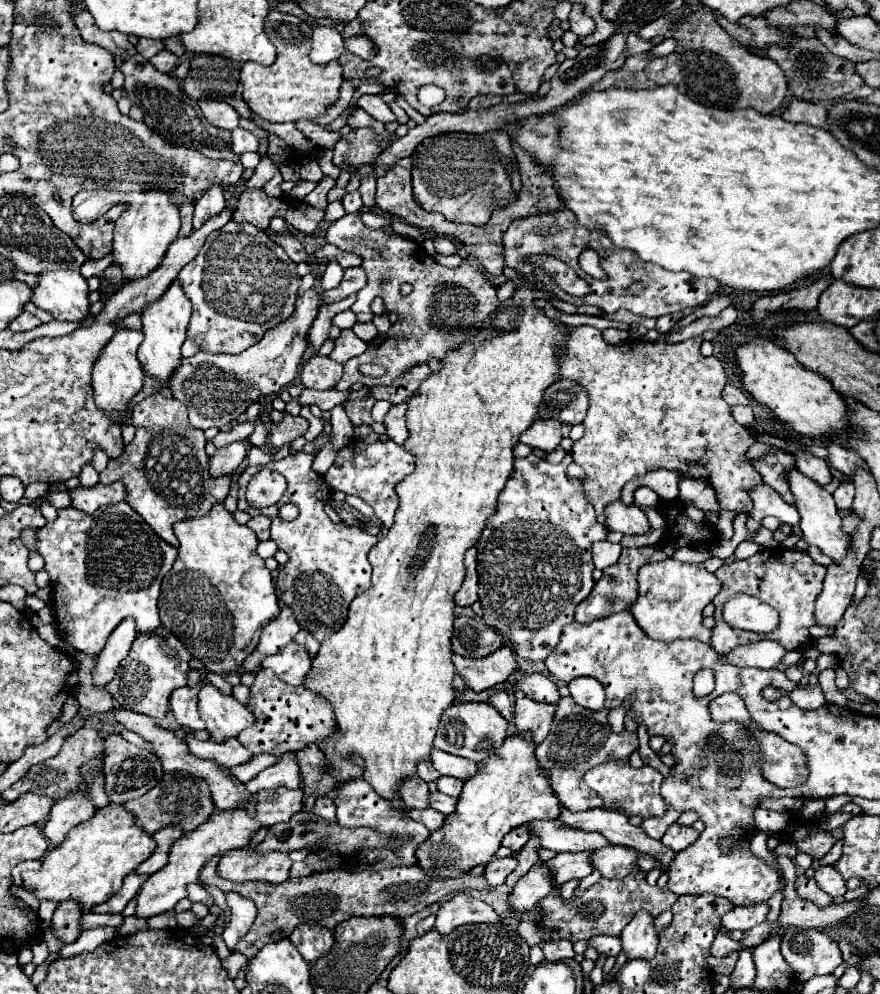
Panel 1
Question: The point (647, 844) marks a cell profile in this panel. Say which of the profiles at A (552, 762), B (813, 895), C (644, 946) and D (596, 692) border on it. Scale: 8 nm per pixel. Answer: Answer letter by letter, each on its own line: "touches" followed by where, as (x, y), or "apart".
A: touches (580, 810)
B: apart
C: apart
D: apart

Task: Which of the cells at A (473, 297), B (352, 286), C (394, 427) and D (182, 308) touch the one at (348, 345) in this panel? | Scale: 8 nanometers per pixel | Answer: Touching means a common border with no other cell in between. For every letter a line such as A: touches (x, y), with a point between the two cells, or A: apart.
A: touches (356, 356)
B: apart
C: apart
D: apart

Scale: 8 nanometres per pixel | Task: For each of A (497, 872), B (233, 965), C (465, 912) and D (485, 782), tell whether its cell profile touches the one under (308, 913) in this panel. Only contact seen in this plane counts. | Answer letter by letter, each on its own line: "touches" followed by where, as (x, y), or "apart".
A: touches (487, 881)
B: touches (242, 954)
C: touches (453, 893)
D: touches (440, 876)

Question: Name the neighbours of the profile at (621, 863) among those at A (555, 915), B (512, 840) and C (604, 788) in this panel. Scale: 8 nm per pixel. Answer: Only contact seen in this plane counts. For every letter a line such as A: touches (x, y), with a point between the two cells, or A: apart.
A: touches (619, 878)
B: apart
C: apart

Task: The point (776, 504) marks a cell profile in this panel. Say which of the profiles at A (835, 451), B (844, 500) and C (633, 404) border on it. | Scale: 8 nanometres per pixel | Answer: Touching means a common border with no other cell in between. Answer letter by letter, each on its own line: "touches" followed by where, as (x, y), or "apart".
A: apart
B: apart
C: touches (752, 498)

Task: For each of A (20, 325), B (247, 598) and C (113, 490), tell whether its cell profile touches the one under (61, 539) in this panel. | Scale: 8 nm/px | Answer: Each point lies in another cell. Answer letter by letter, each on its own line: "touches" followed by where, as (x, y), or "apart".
A: apart
B: touches (160, 588)
C: touches (95, 509)

